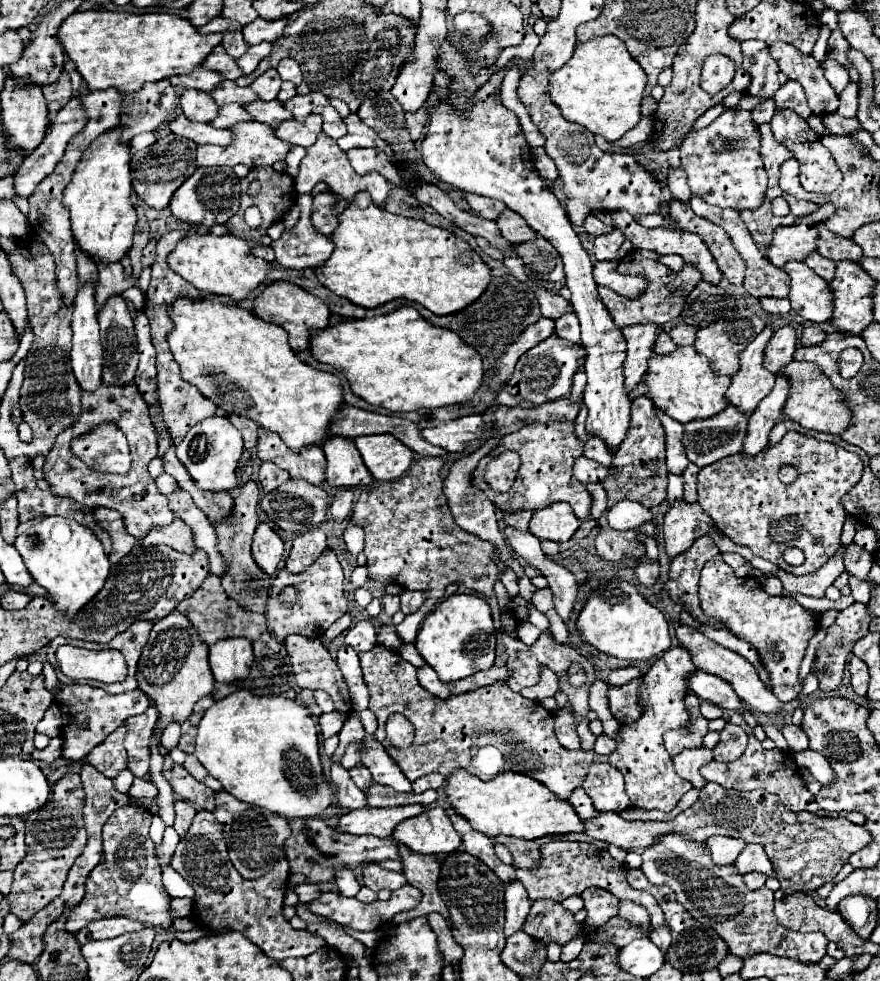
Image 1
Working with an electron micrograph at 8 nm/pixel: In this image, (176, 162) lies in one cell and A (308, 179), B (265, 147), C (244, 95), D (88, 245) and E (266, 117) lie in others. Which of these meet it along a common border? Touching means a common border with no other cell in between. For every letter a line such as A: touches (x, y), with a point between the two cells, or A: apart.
A: apart
B: touches (195, 156)
C: apart
D: touches (130, 175)
E: apart

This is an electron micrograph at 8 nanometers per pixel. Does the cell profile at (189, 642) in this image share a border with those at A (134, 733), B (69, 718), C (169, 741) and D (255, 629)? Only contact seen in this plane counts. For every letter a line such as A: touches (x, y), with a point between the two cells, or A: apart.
A: touches (157, 713)
B: touches (145, 694)
C: touches (172, 722)
D: touches (192, 625)

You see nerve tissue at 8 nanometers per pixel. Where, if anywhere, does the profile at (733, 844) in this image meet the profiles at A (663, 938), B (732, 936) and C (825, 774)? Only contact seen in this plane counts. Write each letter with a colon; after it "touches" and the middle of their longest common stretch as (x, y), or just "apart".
A: apart
B: touches (714, 861)
C: apart

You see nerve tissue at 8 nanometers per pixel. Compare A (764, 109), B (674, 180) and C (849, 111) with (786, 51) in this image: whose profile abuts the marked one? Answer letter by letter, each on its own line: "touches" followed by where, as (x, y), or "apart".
A: apart
B: apart
C: touches (839, 103)

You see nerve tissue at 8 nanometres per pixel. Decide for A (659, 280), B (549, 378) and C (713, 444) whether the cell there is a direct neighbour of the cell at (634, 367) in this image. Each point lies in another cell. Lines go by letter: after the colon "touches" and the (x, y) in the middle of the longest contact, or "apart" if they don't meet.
A: touches (641, 323)
B: apart
C: apart

